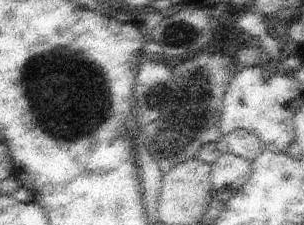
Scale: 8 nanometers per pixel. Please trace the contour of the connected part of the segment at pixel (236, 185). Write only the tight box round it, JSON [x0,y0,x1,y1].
[211,151,252,202]

